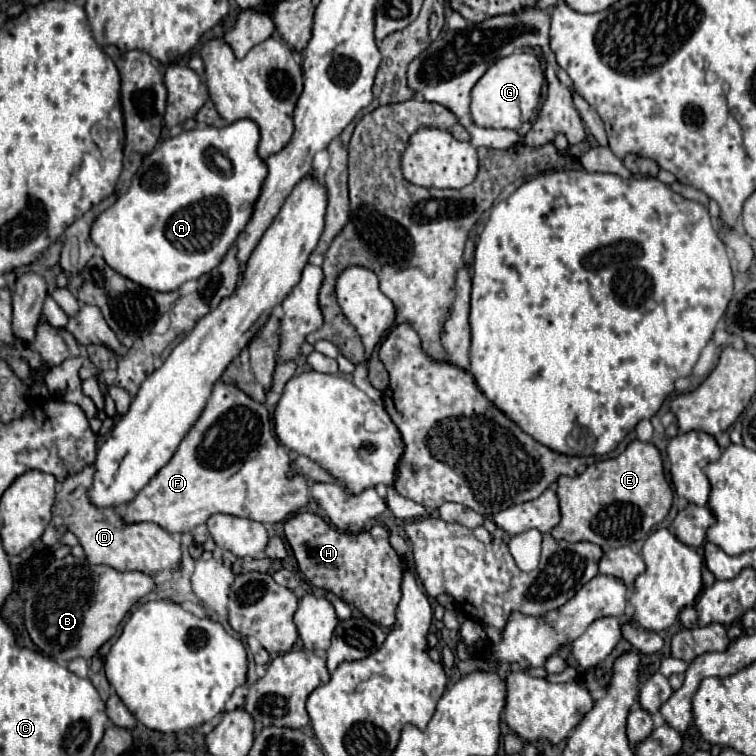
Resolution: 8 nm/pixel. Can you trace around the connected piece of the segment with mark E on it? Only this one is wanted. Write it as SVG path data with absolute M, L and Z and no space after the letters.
M633 440L617 458L591 464L583 474L557 480L561 522L551 530L555 540L593 542L605 552L645 538L671 510L673 490L663 474L661 454L651 442Z

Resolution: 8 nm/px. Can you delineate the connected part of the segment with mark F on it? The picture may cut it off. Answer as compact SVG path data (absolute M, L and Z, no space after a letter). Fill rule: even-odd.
M217 382L211 398L205 404L203 414L187 432L173 458L151 478L151 482L137 494L123 514L125 522L157 522L171 534L191 532L197 524L203 524L211 514L223 512L257 522L285 522L291 514L299 512L309 502L309 486L303 474L287 476L289 462L293 462L289 450L279 444L273 434L269 412L263 404L251 400L237 386Z

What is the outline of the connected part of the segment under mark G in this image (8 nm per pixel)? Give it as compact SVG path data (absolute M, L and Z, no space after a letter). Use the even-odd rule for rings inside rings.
M517 52L499 58L489 66L471 92L471 116L481 128L511 128L519 130L521 124L529 122L539 106L541 86L545 82L545 72L539 58L531 52Z

